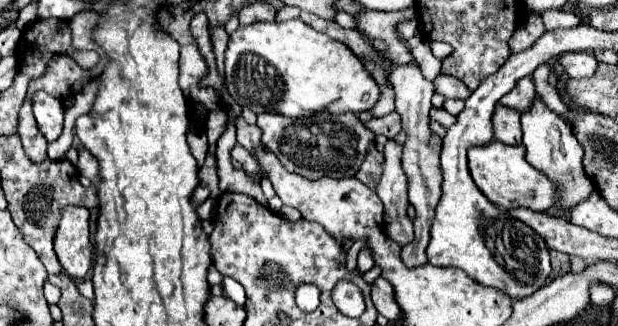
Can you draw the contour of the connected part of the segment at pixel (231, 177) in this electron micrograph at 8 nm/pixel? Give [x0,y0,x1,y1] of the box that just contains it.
[215,119,269,209]

